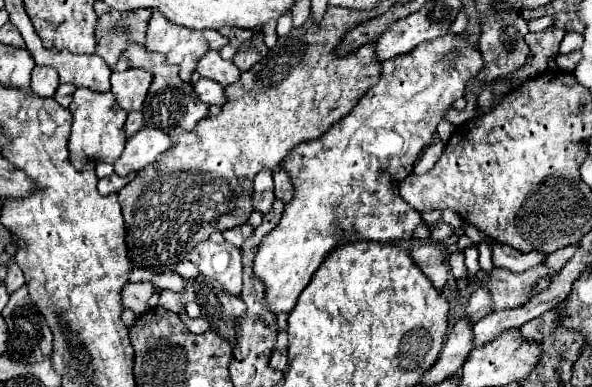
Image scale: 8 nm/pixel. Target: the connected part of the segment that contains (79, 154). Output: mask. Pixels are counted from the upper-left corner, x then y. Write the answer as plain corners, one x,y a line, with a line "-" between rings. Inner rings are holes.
78,88
72,104
72,134
68,142
70,150
70,160
76,170
82,170
86,162
114,162
126,144
126,134
124,134
124,122
126,122
126,112
116,104
116,98
106,92
92,92
88,88

